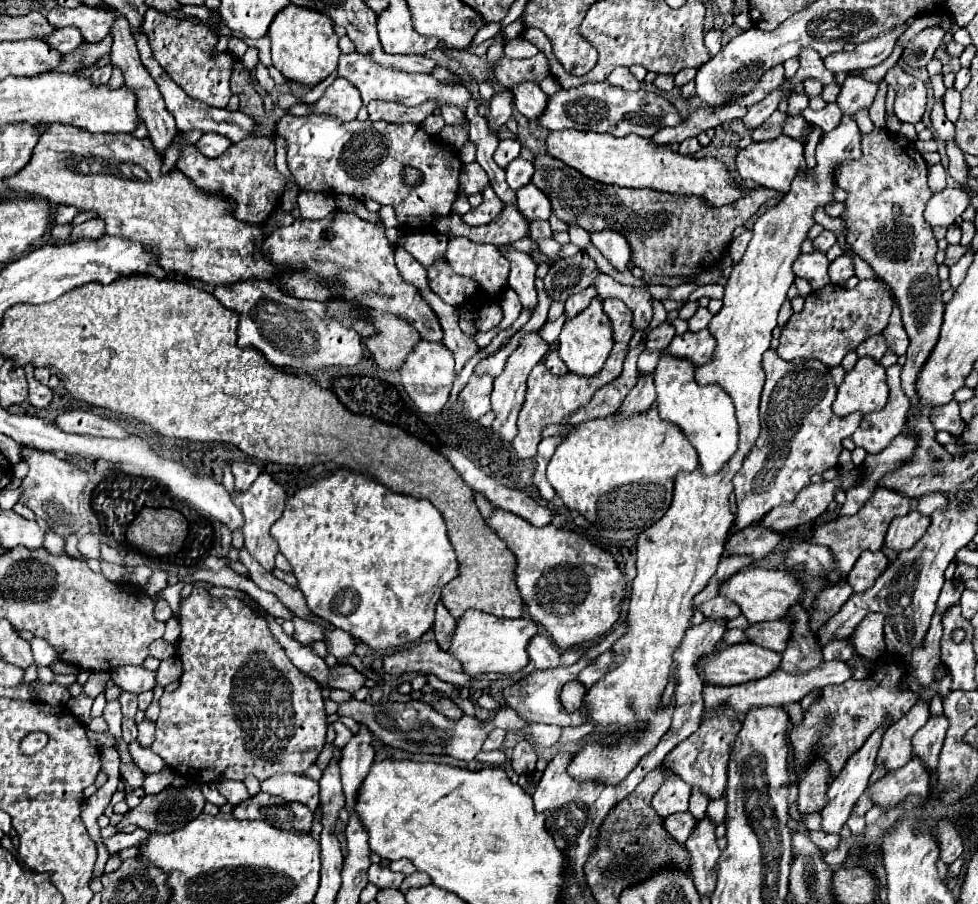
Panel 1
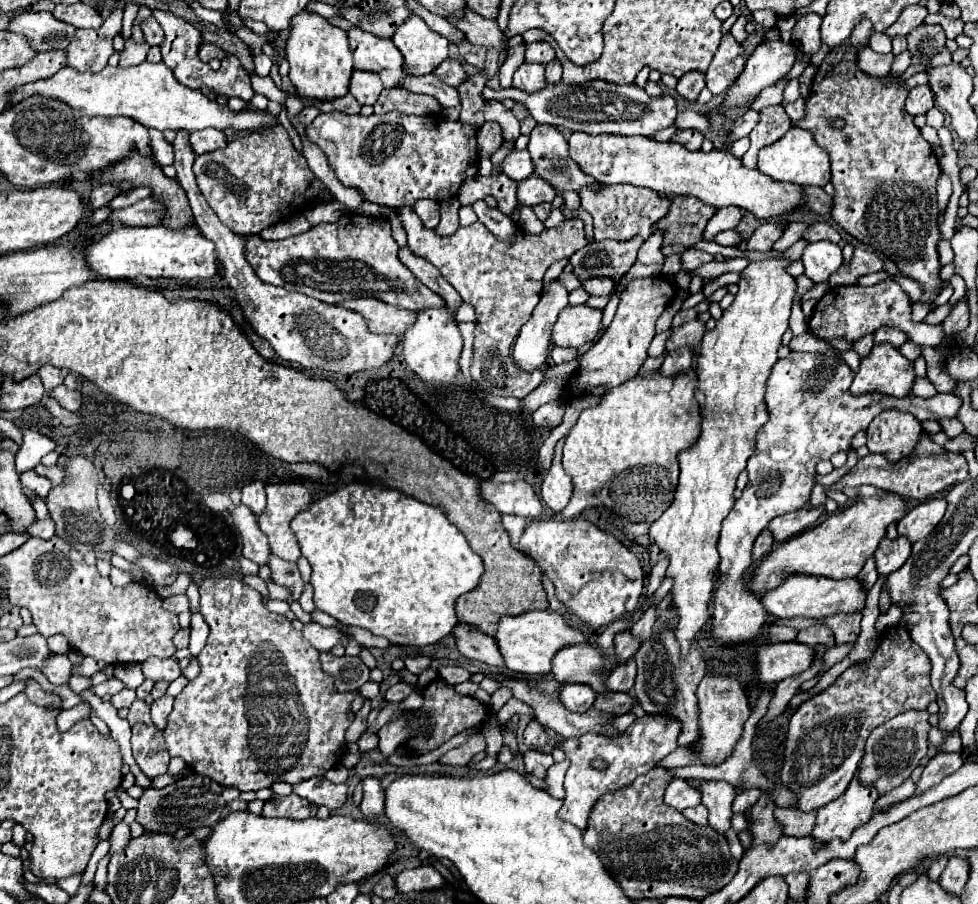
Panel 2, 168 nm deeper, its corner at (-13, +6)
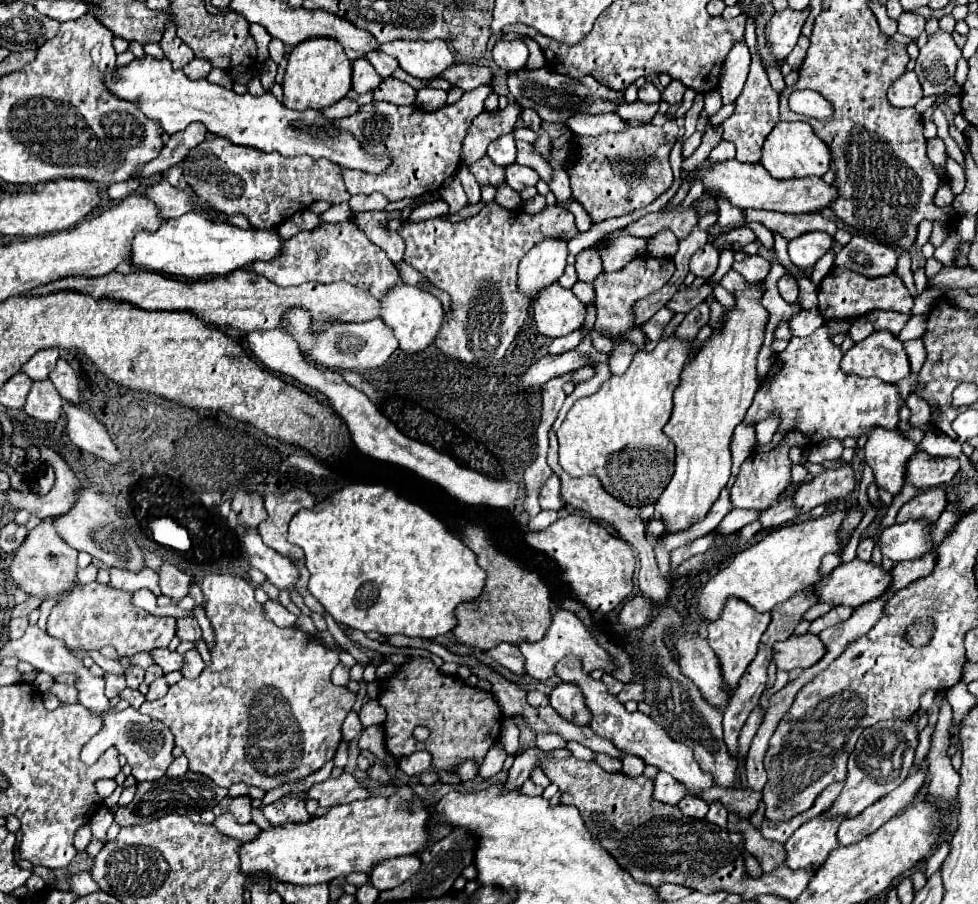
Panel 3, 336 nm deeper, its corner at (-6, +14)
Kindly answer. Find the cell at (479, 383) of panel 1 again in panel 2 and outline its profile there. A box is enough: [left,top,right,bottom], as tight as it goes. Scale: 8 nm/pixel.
[398,207,586,397]

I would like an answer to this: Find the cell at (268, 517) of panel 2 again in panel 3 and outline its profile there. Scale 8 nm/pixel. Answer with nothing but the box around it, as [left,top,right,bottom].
[257,489,317,561]

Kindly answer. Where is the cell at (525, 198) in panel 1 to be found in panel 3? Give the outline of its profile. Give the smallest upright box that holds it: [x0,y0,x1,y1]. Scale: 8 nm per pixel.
[505,163,539,191]

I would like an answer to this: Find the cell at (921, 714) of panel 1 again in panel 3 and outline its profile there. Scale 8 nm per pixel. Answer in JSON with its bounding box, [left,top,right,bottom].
[825,715,919,817]

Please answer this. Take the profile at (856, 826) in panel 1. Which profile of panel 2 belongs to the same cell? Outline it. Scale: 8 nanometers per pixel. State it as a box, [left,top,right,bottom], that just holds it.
[875,778,916,810]

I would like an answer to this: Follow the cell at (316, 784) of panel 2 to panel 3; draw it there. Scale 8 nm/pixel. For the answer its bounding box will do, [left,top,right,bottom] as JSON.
[307,773,369,809]

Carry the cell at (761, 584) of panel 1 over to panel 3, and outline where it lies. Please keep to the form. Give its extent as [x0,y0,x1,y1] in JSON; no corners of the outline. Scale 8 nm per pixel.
[817,557,891,607]

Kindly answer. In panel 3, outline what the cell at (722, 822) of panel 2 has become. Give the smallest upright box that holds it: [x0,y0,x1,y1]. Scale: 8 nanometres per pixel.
[557,657,713,791]

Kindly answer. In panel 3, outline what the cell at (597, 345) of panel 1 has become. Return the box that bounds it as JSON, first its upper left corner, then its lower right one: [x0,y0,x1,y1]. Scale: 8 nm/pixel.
[533,281,585,337]

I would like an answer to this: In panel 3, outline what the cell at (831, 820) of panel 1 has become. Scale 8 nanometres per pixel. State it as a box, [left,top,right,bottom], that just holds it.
[785,815,841,869]

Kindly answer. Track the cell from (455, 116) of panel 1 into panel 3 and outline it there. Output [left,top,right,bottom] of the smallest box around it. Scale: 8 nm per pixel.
[365,51,399,79]

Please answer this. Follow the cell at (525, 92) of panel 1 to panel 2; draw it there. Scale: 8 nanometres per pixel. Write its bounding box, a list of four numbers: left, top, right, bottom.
[512,63,548,93]

